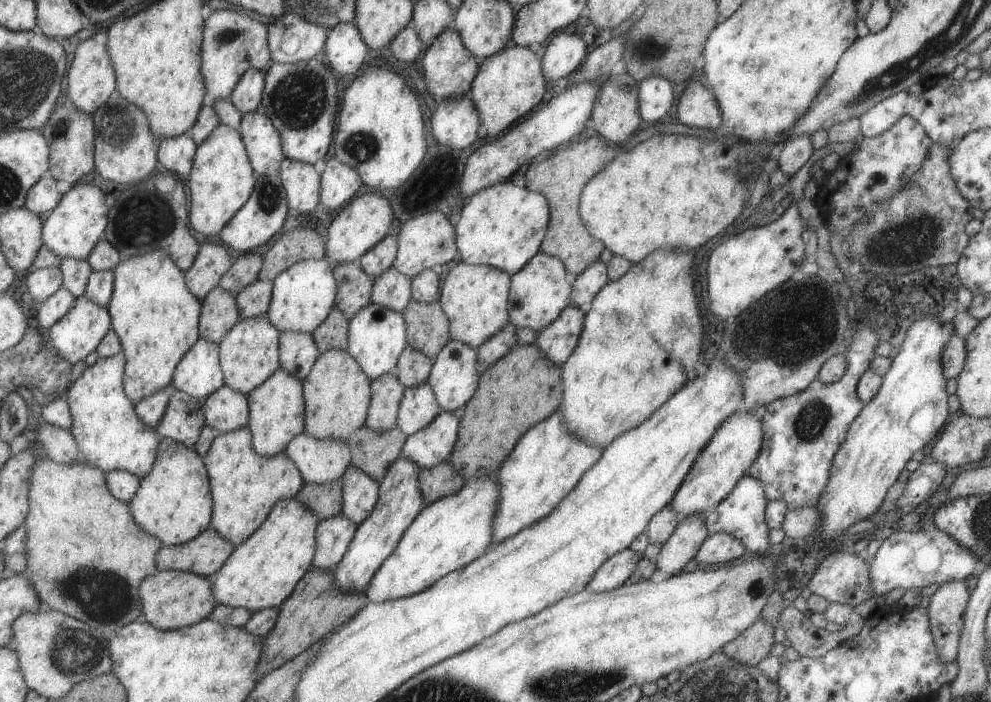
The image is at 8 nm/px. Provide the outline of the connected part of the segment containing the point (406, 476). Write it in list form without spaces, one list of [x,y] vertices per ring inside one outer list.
[[[402,454],[381,480],[379,497],[374,510],[357,529],[342,560],[334,568],[335,585],[344,593],[366,591],[379,566],[394,552],[406,529],[427,504],[419,485],[421,468]]]

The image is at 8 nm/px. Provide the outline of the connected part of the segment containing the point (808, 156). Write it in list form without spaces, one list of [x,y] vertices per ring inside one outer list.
[[[798,136],[785,141],[776,151],[779,161],[779,169],[788,174],[791,178],[796,178],[797,173],[818,154],[814,151],[811,136]]]

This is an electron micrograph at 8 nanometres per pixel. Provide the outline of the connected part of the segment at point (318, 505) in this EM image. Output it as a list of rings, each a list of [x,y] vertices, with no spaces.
[[[341,478],[331,483],[305,483],[295,496],[314,512],[319,520],[340,514],[343,505],[343,482]]]

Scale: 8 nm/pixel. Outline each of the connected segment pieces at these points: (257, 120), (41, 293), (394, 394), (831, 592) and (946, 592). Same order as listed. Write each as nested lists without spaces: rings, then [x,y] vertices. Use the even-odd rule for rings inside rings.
[[[260,110],[243,115],[239,128],[256,175],[276,173],[285,159],[282,139],[274,123]]]
[[[46,267],[28,272],[26,288],[34,299],[34,309],[63,287],[63,274],[59,267]]]
[[[394,372],[372,379],[370,408],[365,425],[375,431],[388,431],[397,426],[405,390]]]
[[[837,551],[829,554],[816,569],[809,582],[812,593],[827,598],[831,603],[850,605],[852,608],[872,598],[871,576],[869,561],[858,557],[852,551]]]
[[[964,581],[944,583],[930,597],[927,607],[930,630],[944,663],[957,660],[964,613],[970,597]]]

